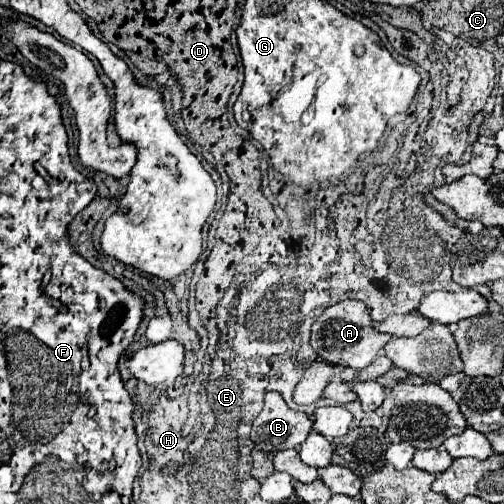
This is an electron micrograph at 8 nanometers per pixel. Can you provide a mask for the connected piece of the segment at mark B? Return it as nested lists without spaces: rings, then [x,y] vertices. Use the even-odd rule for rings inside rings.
[[[279,392],[265,394],[265,406],[257,420],[253,420],[251,440],[263,452],[279,452],[281,448],[299,448],[309,432],[313,420],[299,410],[291,410]]]

